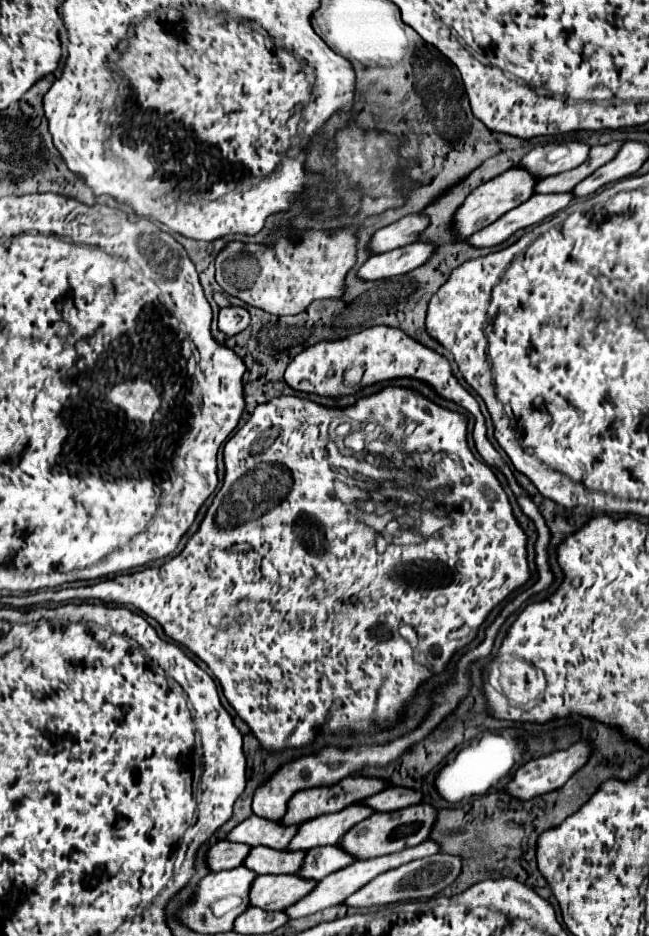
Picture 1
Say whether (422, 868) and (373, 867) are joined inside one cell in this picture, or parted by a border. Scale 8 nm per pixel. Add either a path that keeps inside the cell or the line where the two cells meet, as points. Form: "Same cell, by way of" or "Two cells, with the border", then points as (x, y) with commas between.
Two cells, with the border (344, 904), (355, 891), (367, 885), (375, 877), (391, 869), (398, 869), (405, 863), (424, 859), (425, 857), (442, 852)

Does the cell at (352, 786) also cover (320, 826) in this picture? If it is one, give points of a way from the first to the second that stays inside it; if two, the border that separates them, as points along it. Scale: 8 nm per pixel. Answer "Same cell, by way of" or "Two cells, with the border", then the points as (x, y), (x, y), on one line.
Two cells, with the border (300, 824), (321, 815), (342, 811), (353, 803), (363, 802)

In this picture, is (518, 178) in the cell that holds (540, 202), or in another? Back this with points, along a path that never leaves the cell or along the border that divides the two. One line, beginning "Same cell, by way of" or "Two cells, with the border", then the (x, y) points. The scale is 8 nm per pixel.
Two cells, with the border (468, 238), (473, 233), (497, 221), (499, 217), (508, 213), (511, 209), (525, 203), (536, 192)

